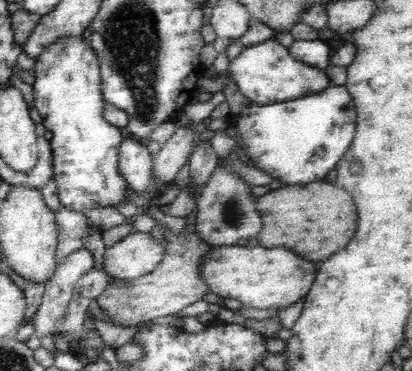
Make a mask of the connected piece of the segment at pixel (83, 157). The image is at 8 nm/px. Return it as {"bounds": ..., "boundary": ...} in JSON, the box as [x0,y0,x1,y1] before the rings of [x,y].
{"bounds":[33,34,127,212],"boundary":[[[65,34],[47,43],[35,60],[35,82],[33,82],[33,106],[37,108],[46,130],[51,130],[51,160],[53,180],[57,184],[60,204],[69,210],[85,212],[99,206],[115,206],[127,201],[127,184],[117,170],[117,151],[123,140],[120,129],[104,121],[101,93],[100,62],[97,51],[83,35]]]}

